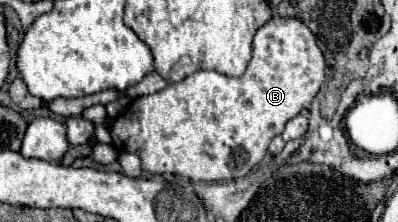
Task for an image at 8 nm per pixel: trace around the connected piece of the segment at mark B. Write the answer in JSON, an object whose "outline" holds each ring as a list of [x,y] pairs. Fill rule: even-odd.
{"outline":[[[271,18],[253,38],[253,56],[243,76],[229,78],[213,70],[199,70],[183,82],[133,100],[111,126],[113,146],[119,152],[139,154],[143,170],[151,174],[179,174],[193,182],[241,178],[263,160],[271,138],[281,134],[293,116],[311,106],[323,80],[325,60],[311,30],[295,18]]]}

